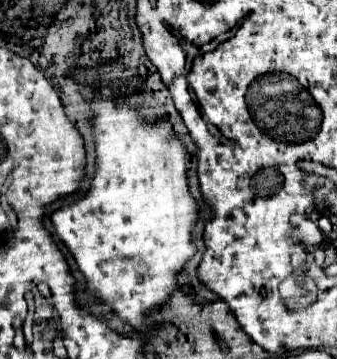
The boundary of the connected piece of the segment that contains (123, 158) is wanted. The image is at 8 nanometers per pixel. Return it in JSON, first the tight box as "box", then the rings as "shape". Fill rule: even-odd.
{"box":[51,99,197,329],"shape":[[[93,99],[91,107],[95,111],[93,133],[97,145],[97,171],[91,191],[77,203],[55,211],[51,221],[57,235],[77,259],[89,291],[101,297],[105,305],[115,307],[115,313],[123,321],[135,329],[143,329],[147,309],[167,303],[169,295],[175,291],[181,265],[195,255],[191,229],[197,221],[197,203],[189,195],[185,175],[187,149],[175,137],[169,121],[145,123],[139,115],[141,111],[129,103],[115,105],[111,99]]]}

